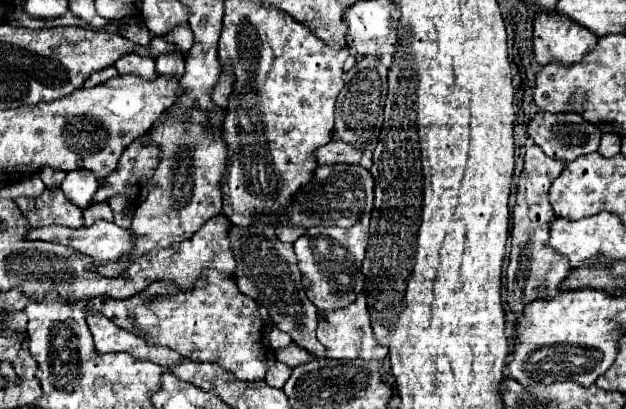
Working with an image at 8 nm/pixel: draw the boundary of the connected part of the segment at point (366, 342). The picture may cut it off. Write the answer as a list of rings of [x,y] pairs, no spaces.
[[[360,294],[360,298],[356,298],[356,302],[344,310],[320,314],[320,318],[318,318],[318,340],[324,344],[326,356],[336,358],[336,360],[354,360],[354,358],[384,360],[384,356],[388,354],[388,348],[380,346],[374,338],[364,294]]]

